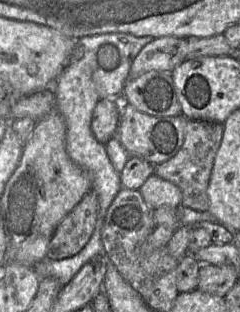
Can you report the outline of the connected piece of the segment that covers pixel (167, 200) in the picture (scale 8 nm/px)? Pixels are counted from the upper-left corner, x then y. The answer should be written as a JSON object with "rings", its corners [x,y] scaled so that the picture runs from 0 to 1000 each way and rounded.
{"rings":[[[633,558],[579,603],[608,654],[638,673],[675,660],[742,663],[758,647],[758,615],[729,590]]]}

